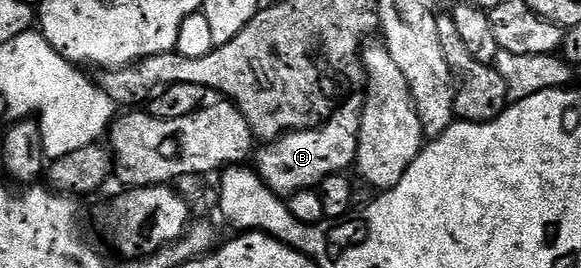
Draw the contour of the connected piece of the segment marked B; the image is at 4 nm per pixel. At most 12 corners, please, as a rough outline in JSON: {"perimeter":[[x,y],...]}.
{"perimeter":[[364,101],[257,150],[271,191],[315,188],[357,162]]}

